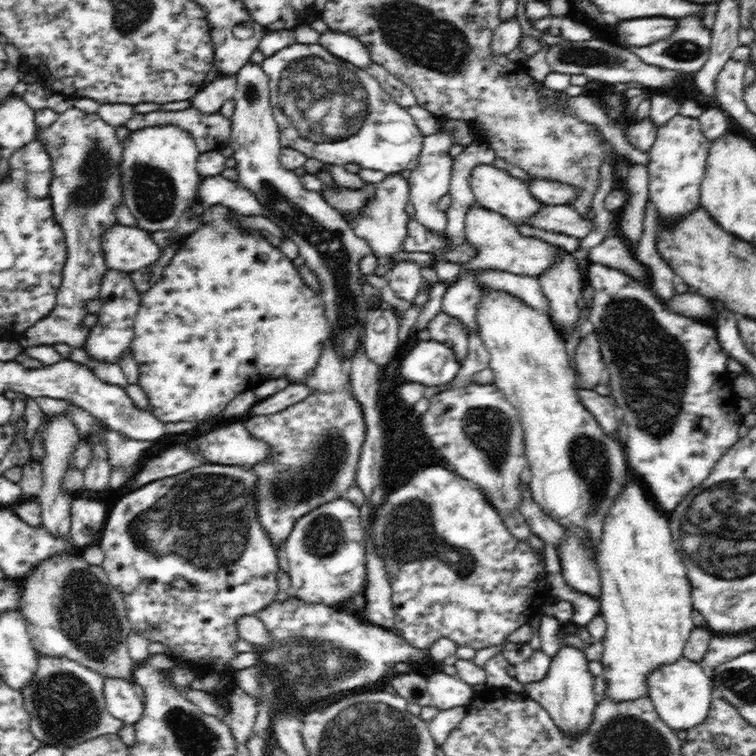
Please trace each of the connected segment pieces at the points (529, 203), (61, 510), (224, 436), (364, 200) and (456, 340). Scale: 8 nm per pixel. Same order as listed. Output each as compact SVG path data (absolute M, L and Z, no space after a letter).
M489 162L478 164L478 166L474 167L470 175L470 189L474 193L474 197L476 197L476 201L483 208L498 212L501 216L518 225L528 224L530 218L545 206L544 203L540 203L530 194L526 182L510 176L502 169L497 169Z
M54 414L49 418L43 429L42 444L44 458L42 458L42 484L41 490L36 496L41 504L41 526L48 529L54 537L68 537L71 529L71 502L72 494L63 487L63 478L69 469L70 460L76 450L76 444L80 440L80 431L66 414Z
M240 419L236 420L192 440L193 448L201 454L204 463L249 467L268 460L269 446L254 438Z
M368 184L362 191L350 191L344 186L337 185L339 191L330 189L325 185L322 196L330 206L338 210L343 216L354 214L360 216L364 212L364 206L370 206L374 194L376 194L376 184Z
M440 312L427 327L432 340L445 344L456 355L456 360L462 364L468 359L469 344L466 325L454 317Z

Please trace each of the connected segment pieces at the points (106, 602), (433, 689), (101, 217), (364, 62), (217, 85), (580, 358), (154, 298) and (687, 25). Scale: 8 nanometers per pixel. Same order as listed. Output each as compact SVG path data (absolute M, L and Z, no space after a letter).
M58 553L52 555L46 560L41 560L34 567L34 570L25 576L22 581L22 598L18 610L24 615L24 620L26 621L26 626L28 629L28 634L30 635L33 647L37 650L40 655L46 655L49 657L66 657L69 660L74 660L79 664L86 665L86 668L90 668L93 672L100 674L104 680L116 680L120 678L121 680L133 681L134 670L136 668L136 663L132 660L129 655L129 648L127 645L127 638L132 631L132 625L126 616L125 602L122 593L118 592L118 589L114 589L110 584L108 575L101 566L94 566L84 560L84 557L80 555L72 555L69 553Z
M437 673L427 677L427 690L436 709L448 710L458 706L467 707L472 701L474 690L470 684L463 682L458 676Z
M71 107L58 115L58 120L44 129L37 138L45 146L46 152L52 159L52 178L49 185L49 199L53 205L54 219L64 231L68 259L62 266L62 284L56 292L56 304L59 311L41 319L32 329L19 336L23 348L40 345L53 346L62 342L73 348L84 348L88 338L88 328L83 326L87 316L86 302L98 299L102 276L106 272L106 261L102 253L101 238L108 228L119 224L115 209L124 203L122 188L120 188L120 163L122 160L122 142L116 138L116 128L108 125L98 113L86 113L76 107Z
M328 29L320 33L318 44L334 56L361 69L367 69L367 66L373 61L368 49L356 37L346 33Z
M235 74L217 76L190 99L191 106L197 108L202 114L220 113L222 104L233 98L237 89L236 83Z
M593 339L577 346L575 364L582 378L581 387L584 389L593 389L597 384L606 381L609 376L601 348Z
M222 204L205 207L205 213L198 216L198 229L184 238L182 248L177 250L170 264L164 268L160 279L149 290L141 293L141 303L134 320L134 338L129 346L129 351L138 364L137 384L141 386L149 400L148 408L158 420L166 423L198 422L204 418L214 418L230 404L230 400L238 396L238 393L252 391L266 381L280 377L286 377L292 383L304 381L316 366L331 334L322 297L302 280L293 262L284 257L278 248L268 243L263 232L240 228L236 222L238 215L236 211Z
M698 15L677 18L676 22L677 25L670 36L657 40L648 46L628 46L628 44L622 46L624 49L636 54L646 64L694 76L695 72L698 72L708 60L711 30L702 25L702 18L698 17Z

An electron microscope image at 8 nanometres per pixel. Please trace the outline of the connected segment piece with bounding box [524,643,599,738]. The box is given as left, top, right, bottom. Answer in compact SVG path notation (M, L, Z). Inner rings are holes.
M563 644L551 657L548 674L543 680L524 685L526 696L538 702L545 709L561 732L576 738L578 734L590 728L599 697L594 691L593 673L589 670L589 661L584 652L574 646Z

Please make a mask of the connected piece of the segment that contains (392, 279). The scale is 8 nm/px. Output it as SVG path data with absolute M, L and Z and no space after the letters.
M402 261L394 265L384 275L384 278L388 280L390 288L398 298L403 298L406 302L412 303L425 282L420 270L422 267L418 264Z

